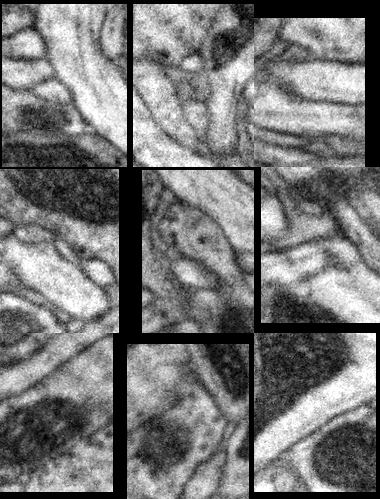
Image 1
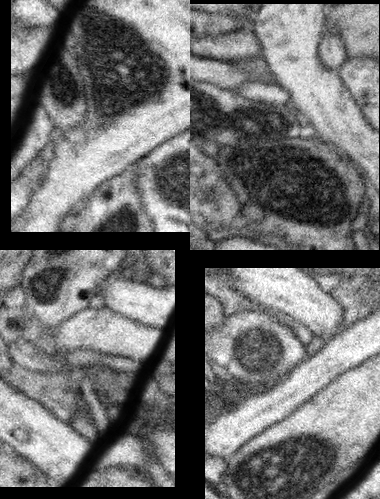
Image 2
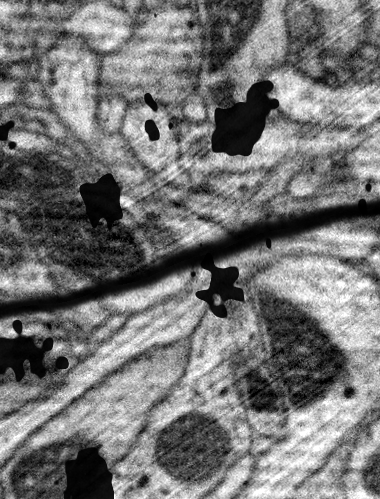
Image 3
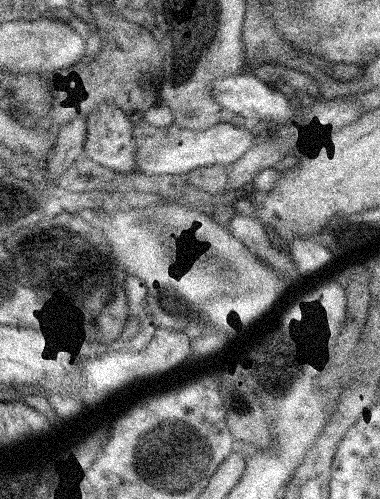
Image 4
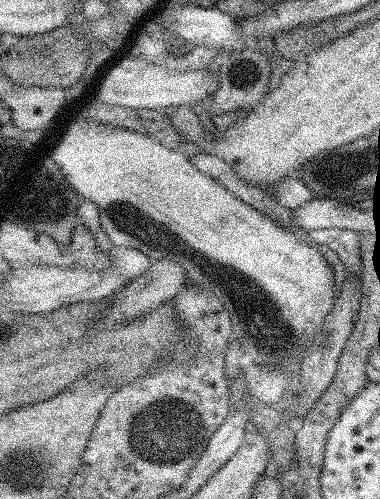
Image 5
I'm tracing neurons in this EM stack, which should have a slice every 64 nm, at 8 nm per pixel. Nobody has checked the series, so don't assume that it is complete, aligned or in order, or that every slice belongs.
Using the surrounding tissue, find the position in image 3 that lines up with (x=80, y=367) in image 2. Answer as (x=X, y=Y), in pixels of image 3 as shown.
(x=263, y=184)

